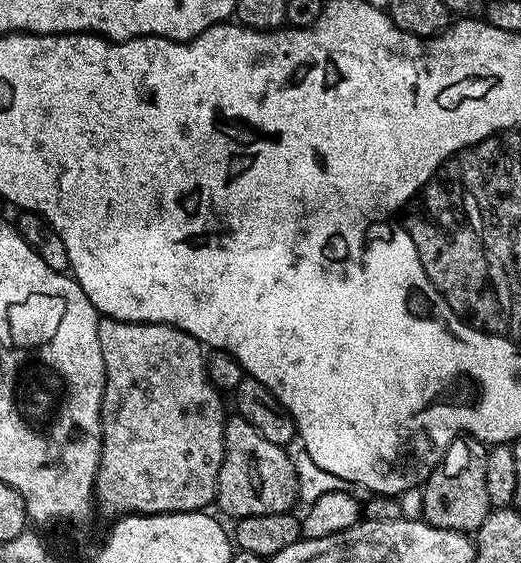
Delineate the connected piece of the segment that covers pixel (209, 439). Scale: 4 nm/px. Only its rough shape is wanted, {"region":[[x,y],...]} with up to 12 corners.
{"region":[[98,325],[95,506],[211,508],[226,410],[205,348]]}

